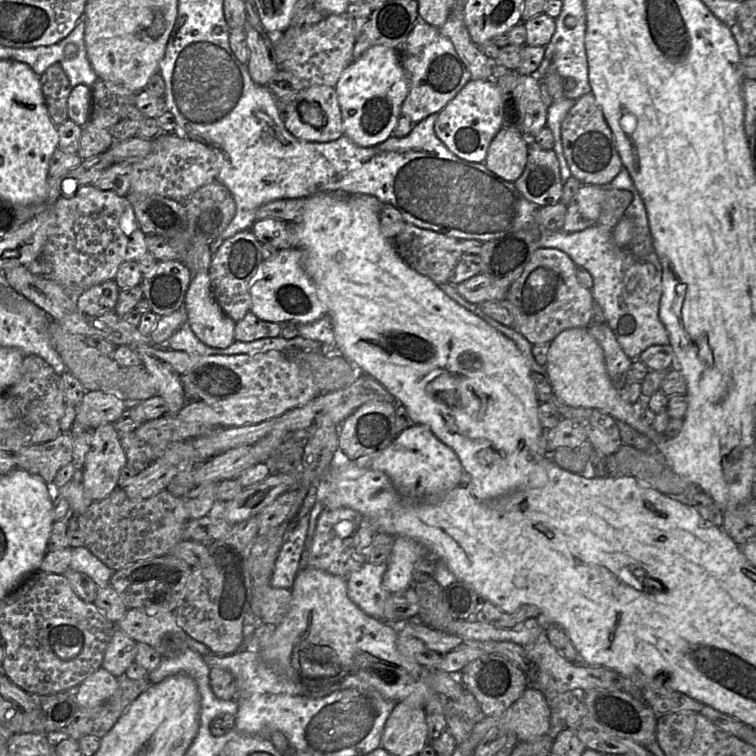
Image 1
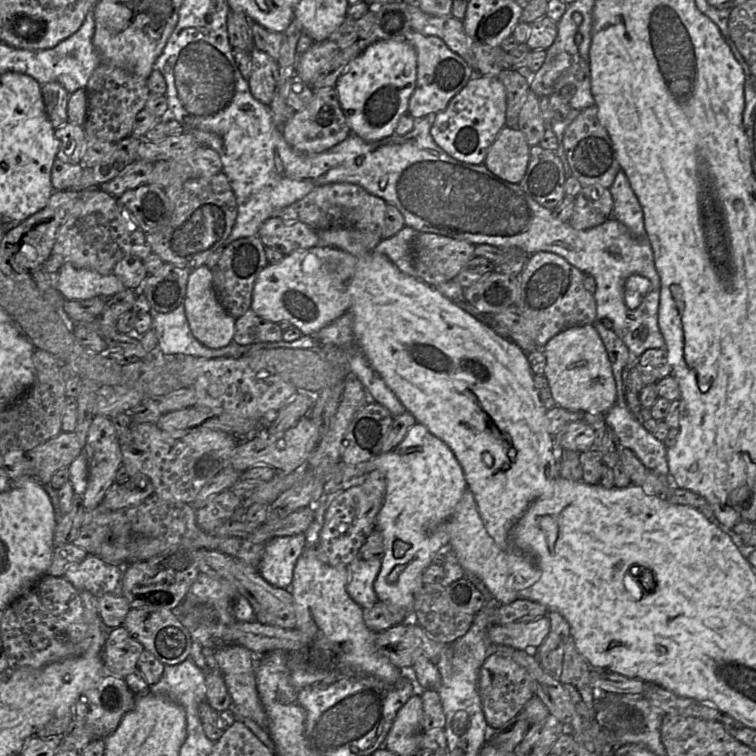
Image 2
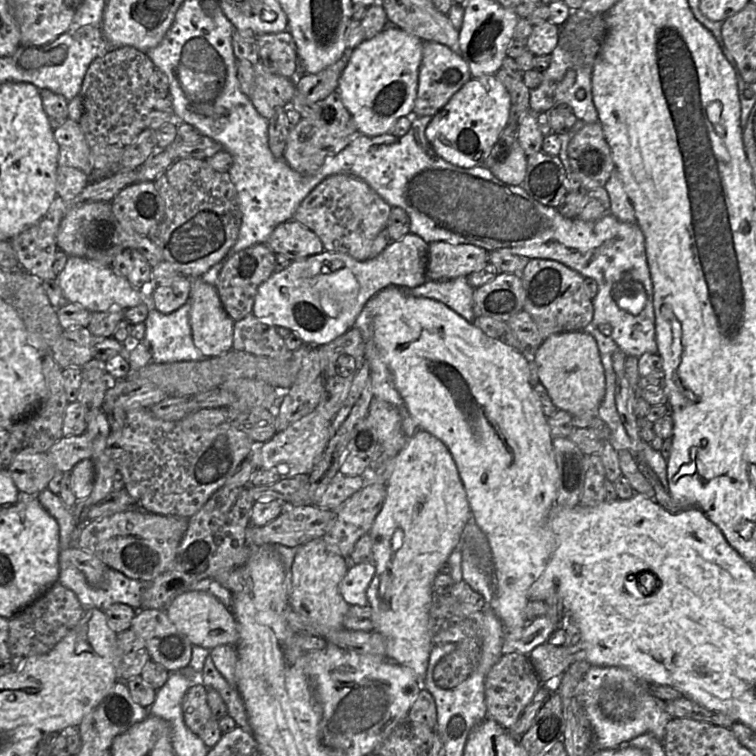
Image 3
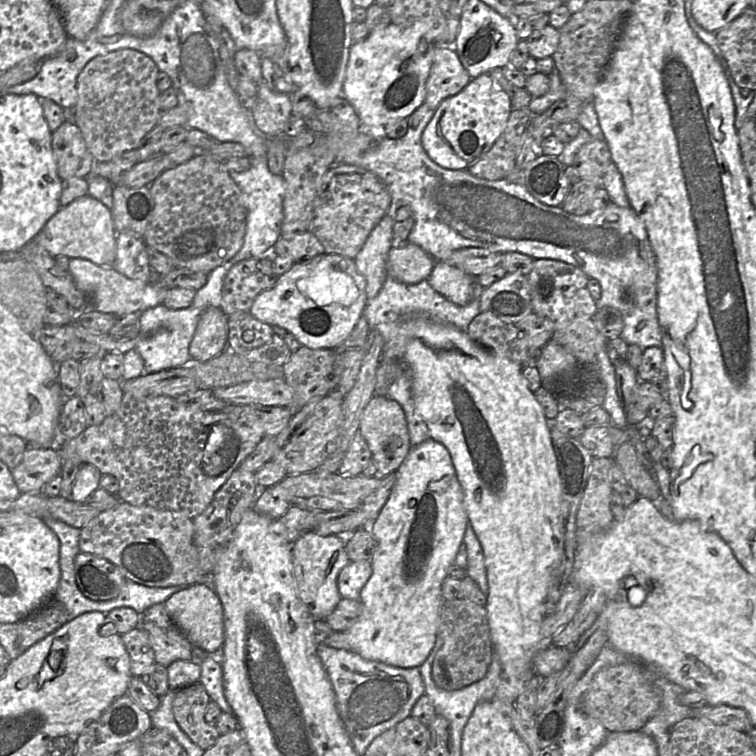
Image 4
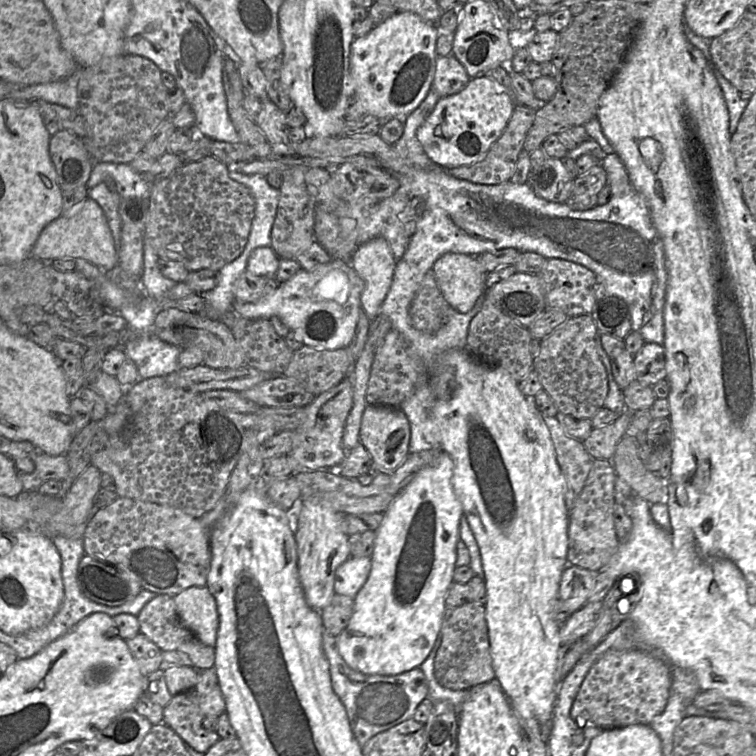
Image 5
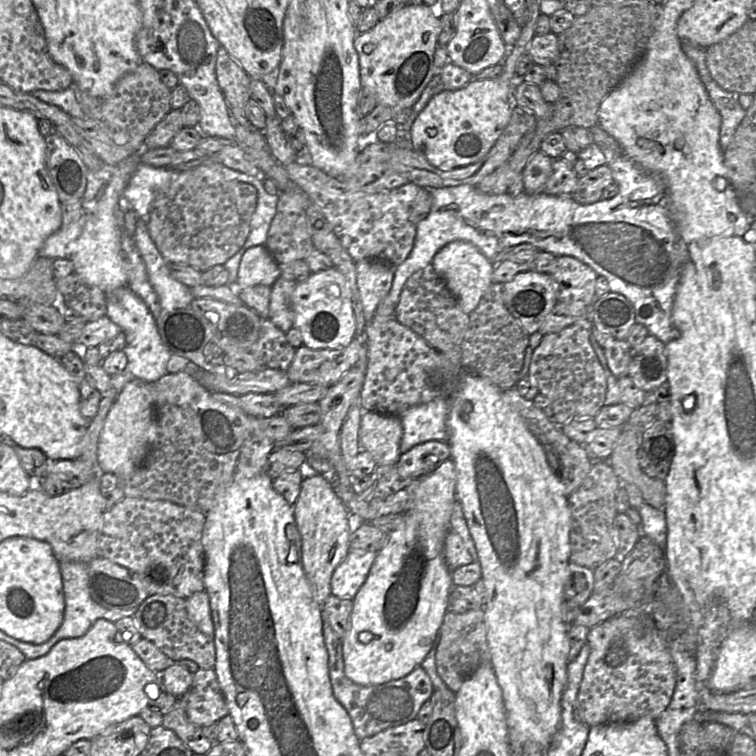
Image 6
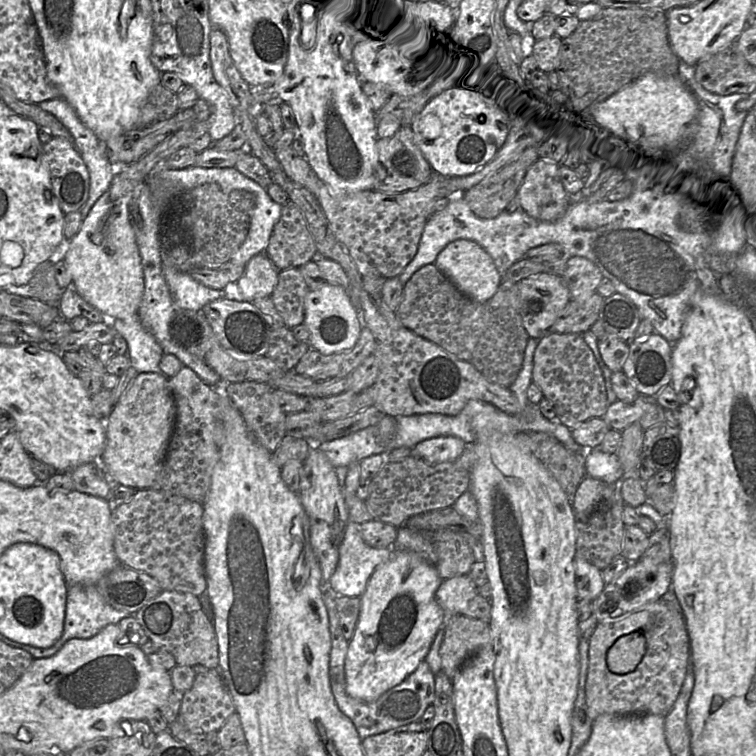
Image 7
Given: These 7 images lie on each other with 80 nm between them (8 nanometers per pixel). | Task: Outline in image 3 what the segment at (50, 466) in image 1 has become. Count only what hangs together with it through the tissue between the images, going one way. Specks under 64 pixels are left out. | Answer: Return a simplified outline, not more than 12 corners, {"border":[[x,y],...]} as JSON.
{"border":[[85,431],[62,437],[46,453],[57,471],[91,459]]}

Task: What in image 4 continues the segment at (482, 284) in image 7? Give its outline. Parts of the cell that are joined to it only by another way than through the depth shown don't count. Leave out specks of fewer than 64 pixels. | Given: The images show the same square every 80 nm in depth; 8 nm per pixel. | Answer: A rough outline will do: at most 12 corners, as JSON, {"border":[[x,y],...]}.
{"border":[[435,261],[431,287],[464,306],[474,296],[471,276]]}

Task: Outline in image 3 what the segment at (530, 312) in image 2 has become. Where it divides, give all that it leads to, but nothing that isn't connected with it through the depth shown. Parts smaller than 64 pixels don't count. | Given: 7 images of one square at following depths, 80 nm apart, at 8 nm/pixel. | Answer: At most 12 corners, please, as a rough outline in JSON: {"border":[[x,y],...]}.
{"border":[[533,258],[523,310],[543,339],[592,324],[582,274]]}

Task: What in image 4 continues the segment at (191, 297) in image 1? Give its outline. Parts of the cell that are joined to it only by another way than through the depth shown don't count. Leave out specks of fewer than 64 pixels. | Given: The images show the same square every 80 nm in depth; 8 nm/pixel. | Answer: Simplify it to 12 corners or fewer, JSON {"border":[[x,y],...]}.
{"border":[[206,308],[189,346],[205,362],[228,345],[228,315]]}

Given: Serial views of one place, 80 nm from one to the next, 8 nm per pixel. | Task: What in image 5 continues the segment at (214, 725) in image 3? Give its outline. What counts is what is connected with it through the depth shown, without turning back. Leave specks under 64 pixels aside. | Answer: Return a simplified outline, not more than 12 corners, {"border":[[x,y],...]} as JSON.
{"border":[[194,689],[173,695],[163,721],[198,752],[219,739],[203,727]]}

